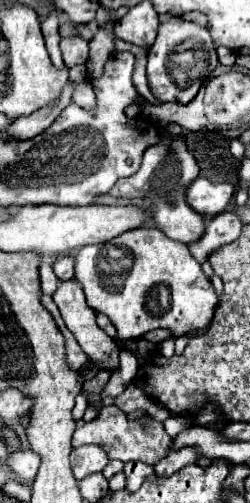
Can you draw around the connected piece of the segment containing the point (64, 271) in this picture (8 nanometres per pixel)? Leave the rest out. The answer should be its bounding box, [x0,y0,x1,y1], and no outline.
[52,255,74,281]

